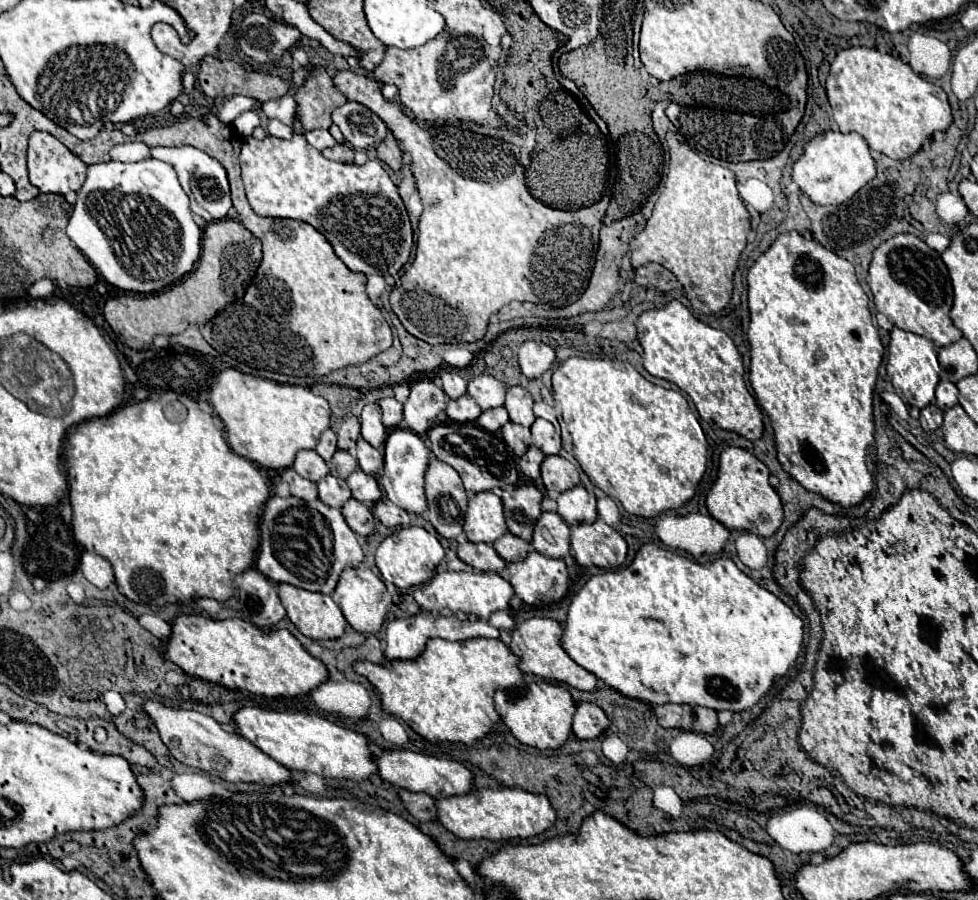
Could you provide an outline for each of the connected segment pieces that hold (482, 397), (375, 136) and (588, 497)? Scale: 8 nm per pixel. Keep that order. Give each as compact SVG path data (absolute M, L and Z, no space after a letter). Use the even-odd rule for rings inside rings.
M476 376L472 380L468 380L468 390L466 394L482 408L482 410L490 410L496 406L504 404L504 394L506 394L506 386L496 380L494 376Z
M346 102L332 112L332 122L342 130L346 142L354 148L376 146L386 138L386 124L378 114L358 102Z
M574 486L558 496L558 514L560 518L570 524L582 524L582 522L594 522L598 518L596 512L596 498L584 490L584 486Z

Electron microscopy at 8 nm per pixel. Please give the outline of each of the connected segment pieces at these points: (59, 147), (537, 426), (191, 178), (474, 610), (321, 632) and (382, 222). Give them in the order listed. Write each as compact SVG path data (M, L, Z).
M32 132L28 140L28 172L30 182L38 186L42 192L54 192L54 194L66 194L66 192L78 192L82 188L82 182L86 178L88 164L84 164L76 154L72 154L62 142L58 142L51 134L46 132Z
M536 418L536 422L532 424L532 444L538 446L546 456L562 456L568 462L578 466L578 478L580 478L580 466L575 458L567 453L561 445L561 435L556 432L556 428L544 420L544 418Z
M172 146L172 148L152 148L152 158L156 160L164 160L168 162L176 174L178 180L184 188L184 192L188 194L188 198L192 202L196 202L202 210L206 210L212 220L222 220L228 216L228 210L232 208L230 202L230 188L228 188L228 178L226 178L226 170L222 168L222 164L214 158L210 158L208 154L204 154L202 150L194 148L194 146Z
M442 572L436 574L426 586L418 588L414 592L414 600L422 610L452 610L452 612L464 612L474 614L482 620L488 620L490 614L496 610L508 610L510 598L514 590L510 582L506 582L498 574L490 572Z
M280 584L280 602L290 622L308 638L328 640L340 638L346 628L346 618L328 594L308 592L290 584Z
M294 130L290 140L266 136L264 140L246 138L240 152L242 182L246 188L252 210L270 218L294 218L314 226L332 244L334 254L352 270L362 274L394 276L408 262L412 252L412 226L398 188L386 174L380 162L368 160L362 166L340 164L326 160L314 146L310 146L304 134Z

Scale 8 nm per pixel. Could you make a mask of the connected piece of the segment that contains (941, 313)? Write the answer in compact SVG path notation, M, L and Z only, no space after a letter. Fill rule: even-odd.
M898 234L878 246L872 254L868 284L874 294L876 310L908 332L932 340L938 348L962 338L962 332L950 320L952 284L940 254L912 234Z

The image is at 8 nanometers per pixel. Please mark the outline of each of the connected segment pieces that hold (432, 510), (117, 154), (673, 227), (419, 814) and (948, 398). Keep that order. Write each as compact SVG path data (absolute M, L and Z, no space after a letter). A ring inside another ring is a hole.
M436 458L430 460L426 470L426 498L428 520L436 532L444 538L456 538L462 534L468 496L452 466L446 466Z
M124 142L124 144L116 144L110 152L110 156L114 160L120 160L120 162L140 162L140 160L146 160L150 156L150 148L144 144L144 142Z
M668 134L670 146L670 166L663 192L654 206L646 228L632 240L630 258L632 266L644 266L648 262L658 262L668 268L682 284L692 310L696 314L716 314L732 298L732 276L738 266L740 254L746 248L746 234L750 230L750 214L736 190L736 176L727 167L706 162L688 144L680 144L674 134Z
M398 790L406 810L418 818L420 822L430 822L436 820L438 810L436 810L436 800L424 792L410 792L410 790Z
M940 380L936 386L936 404L940 410L948 410L958 402L958 390L950 380Z

